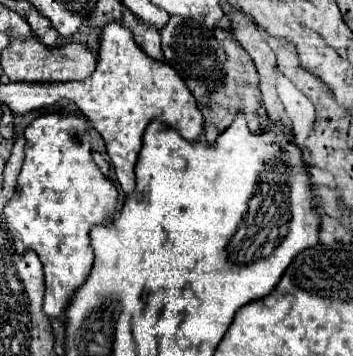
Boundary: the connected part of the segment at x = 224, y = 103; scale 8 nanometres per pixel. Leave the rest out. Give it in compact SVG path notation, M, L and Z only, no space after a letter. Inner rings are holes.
M170 17L166 27L160 29L164 59L184 79L192 91L198 109L204 115L204 139L212 145L216 137L232 123L238 113L246 115L252 131L260 131L260 89L258 73L250 55L240 47L228 29L216 27L212 33L200 21L184 21L182 17Z

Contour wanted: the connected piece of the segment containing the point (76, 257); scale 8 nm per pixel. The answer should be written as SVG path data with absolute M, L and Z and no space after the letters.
M48 113L38 119L34 119L26 131L26 147L24 147L24 163L22 171L18 175L16 191L14 195L6 201L4 205L4 217L8 219L8 229L14 239L14 245L18 251L32 249L38 253L42 265L44 265L44 313L48 317L64 319L64 311L68 303L72 301L72 295L76 289L86 281L94 253L90 247L88 233L94 225L100 225L108 219L112 219L116 211L116 197L118 191L114 183L100 173L96 163L92 161L90 149L92 149L92 137L90 137L90 127L84 117L78 115L58 115L58 113Z

